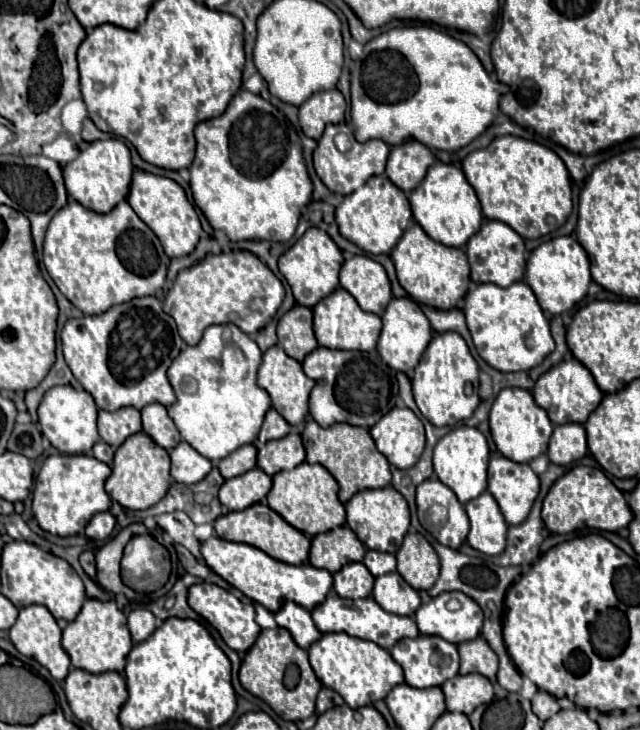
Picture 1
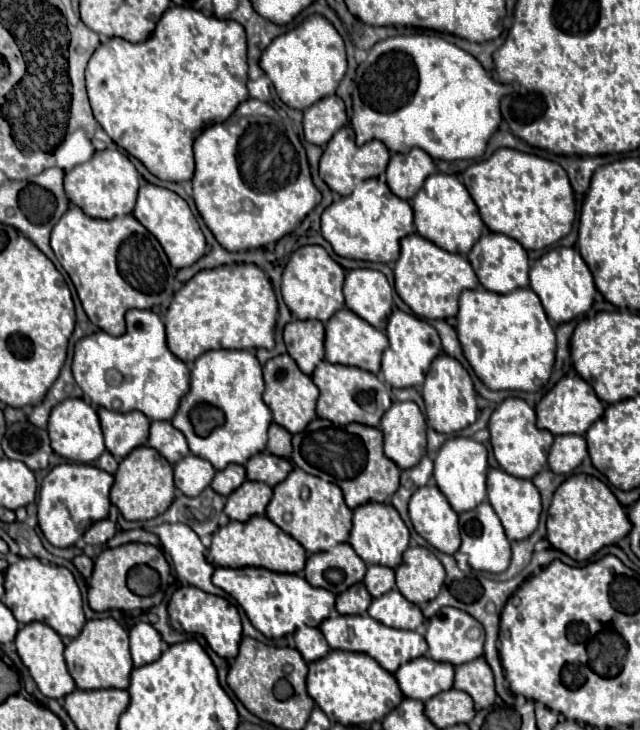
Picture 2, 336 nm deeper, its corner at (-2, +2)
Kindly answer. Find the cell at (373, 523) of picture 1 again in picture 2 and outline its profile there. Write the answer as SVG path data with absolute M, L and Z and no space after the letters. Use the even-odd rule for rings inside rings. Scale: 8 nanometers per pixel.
M364 504L354 510L354 526L350 532L348 544L356 550L356 554L366 562L366 564L378 564L378 566L388 566L396 568L402 564L402 554L408 548L410 532L406 524L402 522L400 514L392 504Z

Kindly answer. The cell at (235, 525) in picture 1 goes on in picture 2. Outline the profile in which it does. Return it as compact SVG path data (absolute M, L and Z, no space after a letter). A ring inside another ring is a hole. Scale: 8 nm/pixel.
M252 516L248 522L230 522L214 532L212 546L208 548L208 562L222 568L266 568L282 574L298 574L306 566L304 548L280 530L266 516Z

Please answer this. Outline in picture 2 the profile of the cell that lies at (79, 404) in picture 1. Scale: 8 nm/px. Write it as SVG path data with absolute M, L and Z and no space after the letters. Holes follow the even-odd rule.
M68 398L52 410L50 422L48 422L48 434L50 434L50 442L52 442L54 452L72 460L72 462L90 464L90 462L98 460L100 454L106 450L100 422L98 422L98 414L90 404L86 404L80 398Z

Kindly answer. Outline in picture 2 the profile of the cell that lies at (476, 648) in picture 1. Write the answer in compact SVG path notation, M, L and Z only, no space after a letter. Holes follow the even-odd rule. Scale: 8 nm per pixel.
M476 658L472 662L456 666L454 688L472 696L476 710L484 710L492 706L496 700L494 676L488 662L484 662L484 658Z

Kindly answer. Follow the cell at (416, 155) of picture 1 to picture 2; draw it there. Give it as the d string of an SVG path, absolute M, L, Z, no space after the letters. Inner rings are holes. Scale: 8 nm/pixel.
M412 148L408 154L392 154L390 156L390 162L388 162L388 168L386 168L386 182L388 182L388 188L402 200L410 200L426 182L426 178L430 174L436 172L436 164L434 160L424 154L424 150L416 150Z

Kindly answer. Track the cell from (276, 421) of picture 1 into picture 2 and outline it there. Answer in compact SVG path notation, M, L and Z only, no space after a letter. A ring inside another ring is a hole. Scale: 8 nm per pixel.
M272 424L268 430L268 452L274 456L280 456L280 458L290 458L290 452L292 452L290 438L292 436L288 434L288 430Z

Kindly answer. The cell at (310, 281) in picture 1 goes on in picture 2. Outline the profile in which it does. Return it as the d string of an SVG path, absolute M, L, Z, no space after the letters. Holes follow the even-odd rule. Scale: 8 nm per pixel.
M302 246L288 260L282 274L282 298L290 312L300 320L328 322L340 308L344 308L342 296L344 270L328 256L322 246Z

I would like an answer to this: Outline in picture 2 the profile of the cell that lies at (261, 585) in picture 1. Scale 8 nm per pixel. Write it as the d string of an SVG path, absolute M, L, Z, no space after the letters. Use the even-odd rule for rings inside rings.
M216 568L212 582L230 594L246 612L256 630L266 638L278 640L294 634L300 626L318 628L334 610L334 594L324 588L314 588L298 574L278 574L264 568Z

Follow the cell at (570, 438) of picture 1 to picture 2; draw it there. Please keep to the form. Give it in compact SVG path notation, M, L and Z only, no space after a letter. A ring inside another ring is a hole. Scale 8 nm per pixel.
M576 434L556 436L548 454L548 466L556 474L570 474L588 456L586 440Z

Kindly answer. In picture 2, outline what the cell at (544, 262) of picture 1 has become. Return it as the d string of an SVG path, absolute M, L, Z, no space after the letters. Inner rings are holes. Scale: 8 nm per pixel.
M566 246L554 248L534 262L530 270L530 288L538 294L548 318L554 320L556 324L570 322L572 318L588 312L592 308L594 294L596 294L590 268L586 266L586 262L582 260L576 248L566 248Z

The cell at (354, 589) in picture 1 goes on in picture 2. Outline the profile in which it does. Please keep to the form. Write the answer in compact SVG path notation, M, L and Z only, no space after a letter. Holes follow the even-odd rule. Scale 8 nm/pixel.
M356 584L356 586L350 586L344 594L338 596L336 600L336 610L338 614L348 614L348 616L354 616L354 614L364 614L368 610L372 602L372 596L368 594L368 590L364 590L364 584Z

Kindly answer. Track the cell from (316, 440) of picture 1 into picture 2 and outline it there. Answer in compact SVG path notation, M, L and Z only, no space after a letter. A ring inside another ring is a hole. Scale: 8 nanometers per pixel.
M316 418L306 426L304 432L292 436L292 446L294 446L294 450L292 450L290 460L298 468L302 468L304 472L340 486L340 490L344 492L344 500L346 500L348 508L352 508L352 510L362 506L362 504L368 504L368 502L378 502L378 504L388 502L390 496L400 486L400 468L384 456L384 452L382 452L382 432L378 428L364 426L364 424L348 424L348 426L334 428L334 426L330 426L328 420Z

